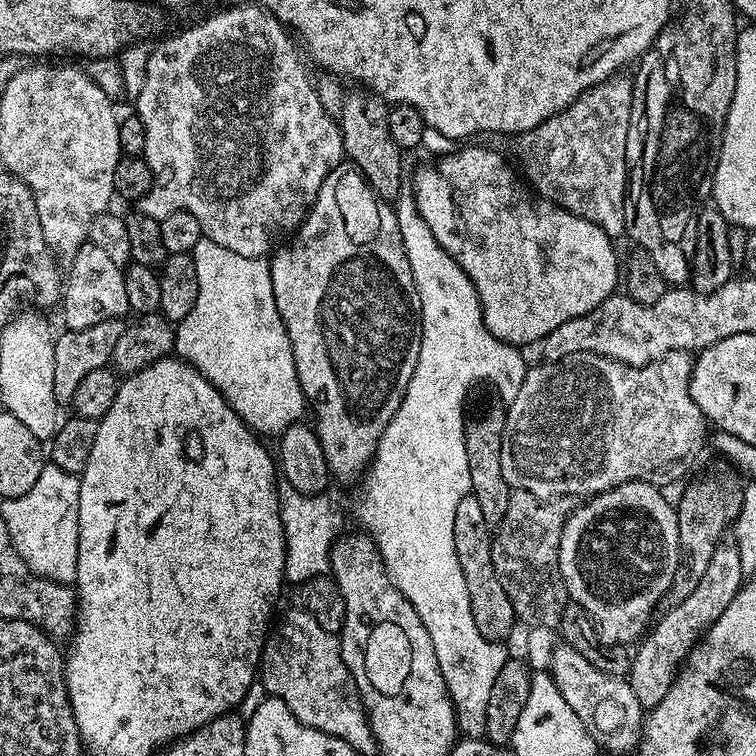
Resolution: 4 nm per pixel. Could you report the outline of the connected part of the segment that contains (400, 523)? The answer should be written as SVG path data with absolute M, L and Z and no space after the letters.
M408 186L401 188L400 197L394 202L394 207L398 218L398 230L402 234L402 242L406 250L406 258L410 262L410 274L414 274L416 293L420 299L420 357L418 358L418 366L410 378L410 386L406 386L404 400L398 406L394 418L390 418L390 422L378 442L376 453L372 455L372 462L368 465L368 470L362 477L364 493L360 496L360 505L357 506L356 512L360 515L361 526L364 527L361 529L371 536L372 541L376 543L376 549L380 552L380 559L384 562L388 577L396 583L396 589L406 597L410 606L414 606L418 618L422 618L422 626L426 626L426 634L430 634L430 638L434 642L434 654L438 658L442 678L446 682L452 705L456 707L456 727L459 735L469 740L478 740L484 736L486 730L486 706L490 706L490 690L494 687L494 678L498 678L498 670L502 670L502 666L510 658L510 652L504 649L503 643L487 640L482 638L482 634L478 634L478 626L474 626L474 614L470 610L470 590L466 590L466 578L462 578L462 566L458 566L458 554L454 554L454 513L458 511L458 502L462 502L462 498L466 498L472 490L470 486L470 462L466 462L466 438L464 437L466 403L464 404L464 399L467 398L468 391L475 384L480 384L485 380L486 383L493 384L496 387L497 394L495 393L495 395L497 397L504 396L500 398L511 402L514 394L518 394L518 386L522 386L524 381L526 363L524 364L524 356L520 353L523 351L517 345L502 342L498 338L494 338L494 334L490 334L490 330L482 318L484 307L480 305L478 290L474 290L474 282L462 270L462 266L458 266L458 262L454 262L454 258L450 258L450 254L446 254L446 250L438 244L438 238L434 238L434 234L430 232L430 226L426 226L426 222L420 217L420 211L416 209L415 191Z

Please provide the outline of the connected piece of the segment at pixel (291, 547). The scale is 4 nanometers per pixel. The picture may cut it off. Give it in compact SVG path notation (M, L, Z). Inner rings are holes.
M287 482L278 488L280 498L280 521L286 538L286 566L284 579L295 586L315 576L323 576L329 571L332 545L336 543L340 532L340 516L332 509L327 495L302 494L294 490Z

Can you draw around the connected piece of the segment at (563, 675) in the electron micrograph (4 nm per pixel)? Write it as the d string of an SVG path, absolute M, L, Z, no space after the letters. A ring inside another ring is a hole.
M563 642L557 643L553 650L550 675L558 686L562 698L570 705L570 710L582 718L588 731L596 737L596 743L608 752L632 752L640 747L642 725L646 715L638 698L634 698L634 690L622 676L611 676L586 662L578 650Z

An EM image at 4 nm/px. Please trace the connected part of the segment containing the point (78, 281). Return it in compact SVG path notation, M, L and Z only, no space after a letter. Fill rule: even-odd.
M84 243L78 254L72 257L70 267L72 269L69 272L67 269L66 279L62 284L63 327L67 331L86 330L90 326L98 326L98 322L119 320L129 315L124 268L115 264L99 246Z

